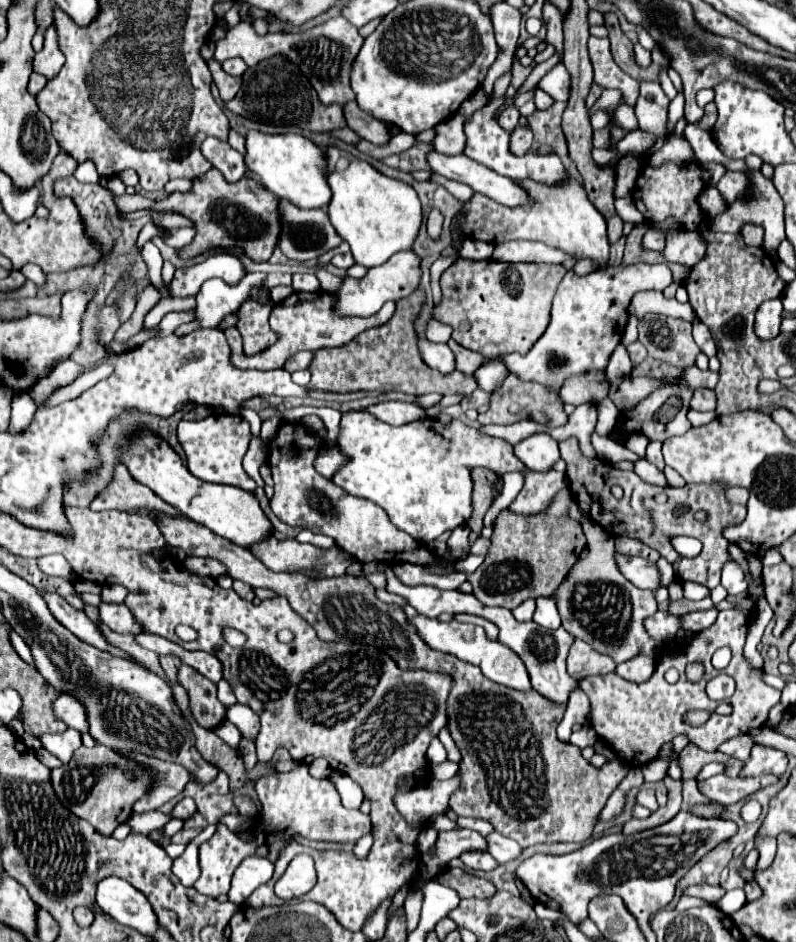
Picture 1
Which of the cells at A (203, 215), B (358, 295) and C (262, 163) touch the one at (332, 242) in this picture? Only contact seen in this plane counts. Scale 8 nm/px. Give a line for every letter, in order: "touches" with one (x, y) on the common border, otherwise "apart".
A: touches (281, 221)
B: apart
C: touches (301, 207)

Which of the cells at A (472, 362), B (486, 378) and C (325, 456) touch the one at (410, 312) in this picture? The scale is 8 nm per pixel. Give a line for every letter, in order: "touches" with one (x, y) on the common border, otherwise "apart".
A: touches (464, 372)
B: touches (475, 380)
C: apart

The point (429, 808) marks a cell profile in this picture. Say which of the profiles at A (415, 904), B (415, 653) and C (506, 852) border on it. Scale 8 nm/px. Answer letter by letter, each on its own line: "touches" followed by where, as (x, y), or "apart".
A: apart
B: touches (455, 789)
C: apart

